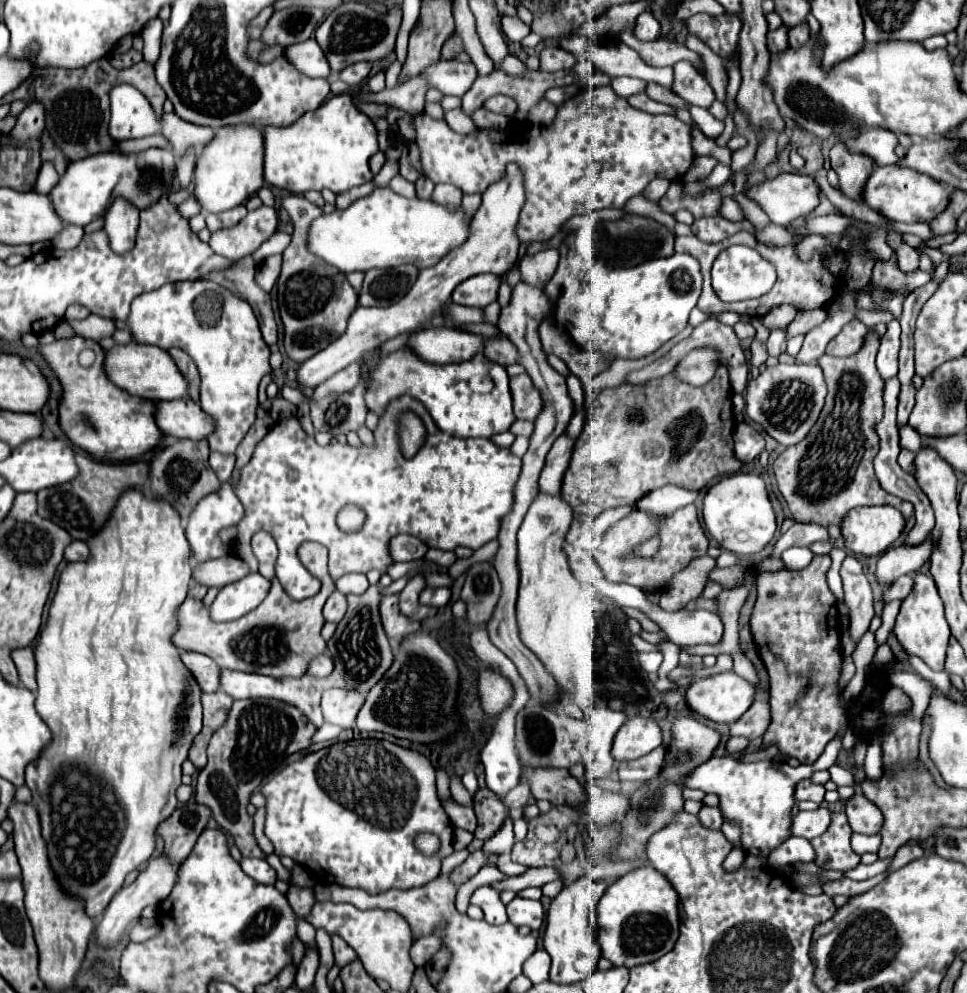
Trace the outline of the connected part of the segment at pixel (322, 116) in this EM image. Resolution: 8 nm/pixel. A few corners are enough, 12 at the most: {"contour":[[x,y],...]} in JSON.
{"contour":[[349,93],[265,127],[265,181],[369,183],[379,139]]}

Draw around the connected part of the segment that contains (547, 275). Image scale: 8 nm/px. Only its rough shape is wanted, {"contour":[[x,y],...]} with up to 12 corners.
{"contour":[[559,249],[521,259],[527,285],[541,287],[559,265]]}

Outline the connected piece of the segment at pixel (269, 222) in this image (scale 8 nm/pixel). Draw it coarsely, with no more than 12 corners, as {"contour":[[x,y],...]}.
{"contour":[[273,207],[249,211],[211,233],[211,249],[231,261],[251,255],[277,229]]}

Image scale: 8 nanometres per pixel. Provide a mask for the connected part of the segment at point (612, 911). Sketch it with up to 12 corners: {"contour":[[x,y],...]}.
{"contour":[[651,865],[607,887],[595,941],[615,967],[667,955],[677,891]]}

